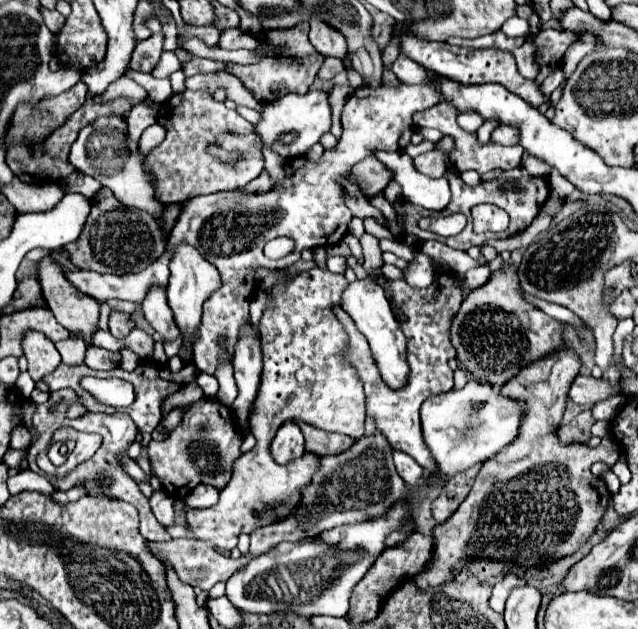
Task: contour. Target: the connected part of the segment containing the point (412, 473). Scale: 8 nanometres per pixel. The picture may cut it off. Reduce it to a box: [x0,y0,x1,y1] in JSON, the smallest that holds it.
[393,451,423,487]

